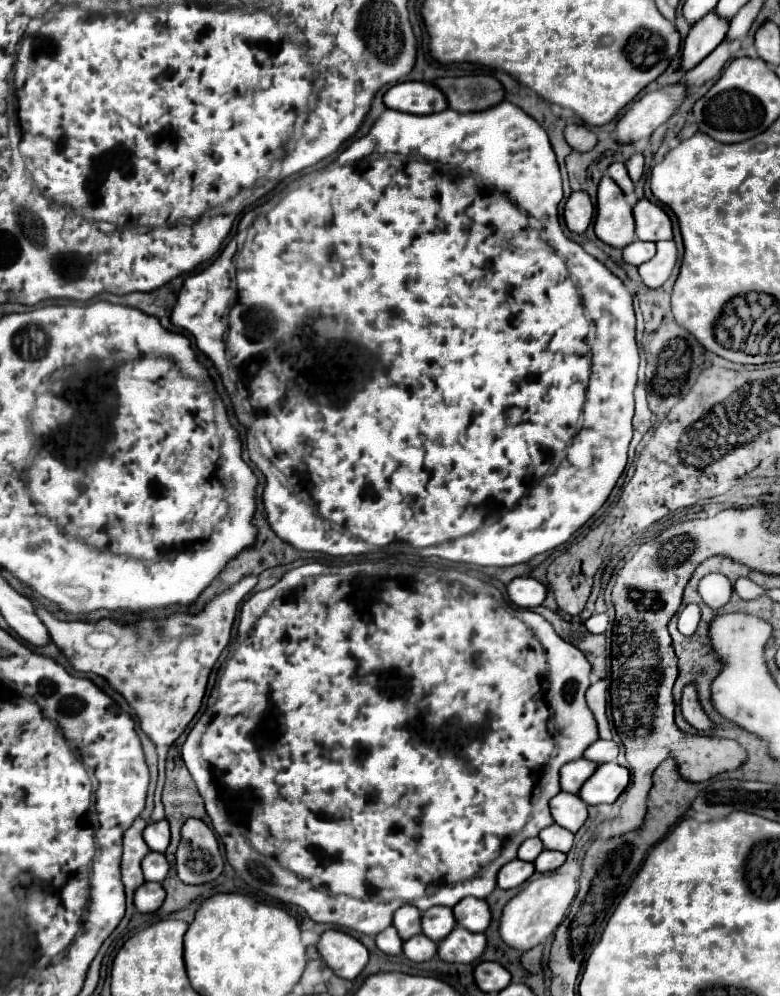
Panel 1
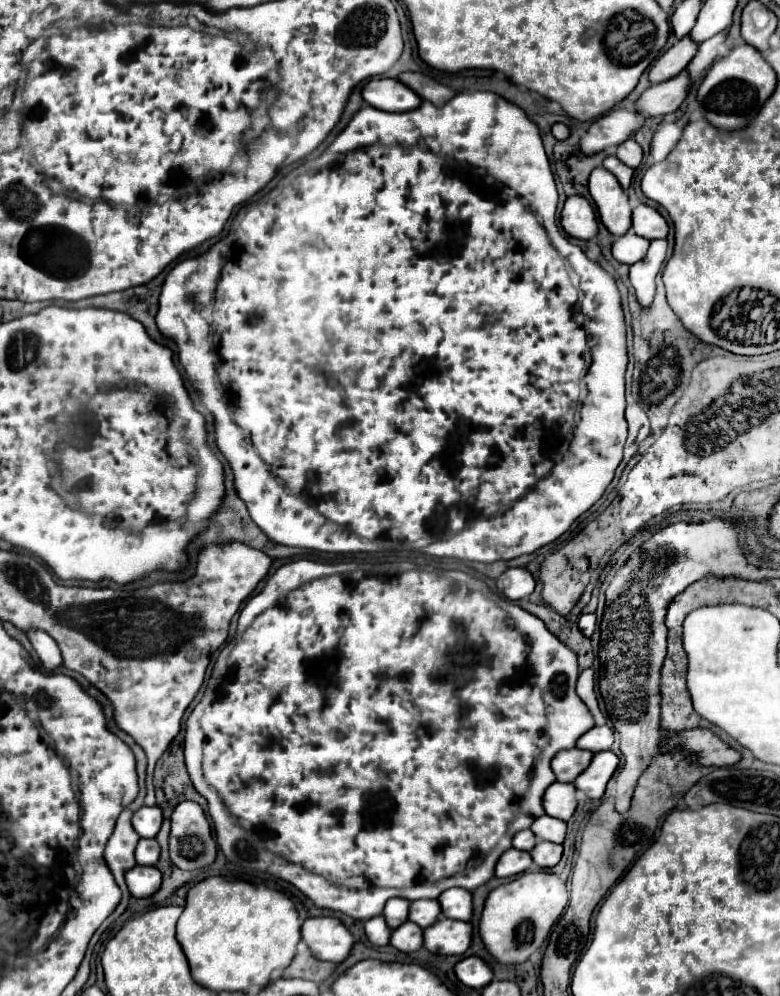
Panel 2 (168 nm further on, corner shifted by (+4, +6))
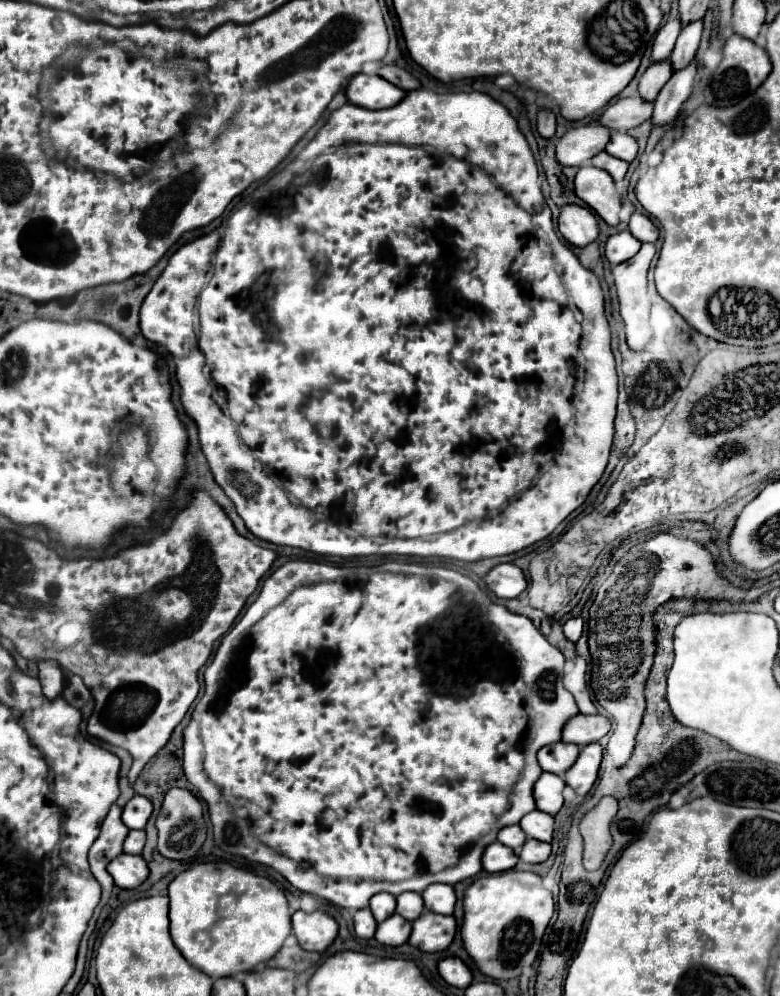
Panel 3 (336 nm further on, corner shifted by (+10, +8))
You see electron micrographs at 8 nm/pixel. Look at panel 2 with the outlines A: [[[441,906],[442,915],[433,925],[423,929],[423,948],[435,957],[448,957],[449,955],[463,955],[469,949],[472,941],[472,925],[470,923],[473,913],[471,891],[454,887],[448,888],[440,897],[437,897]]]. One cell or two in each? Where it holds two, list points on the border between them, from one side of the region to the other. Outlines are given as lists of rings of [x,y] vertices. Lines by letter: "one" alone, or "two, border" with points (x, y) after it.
A: two, border (441, 916), (455, 918), (469, 922)

